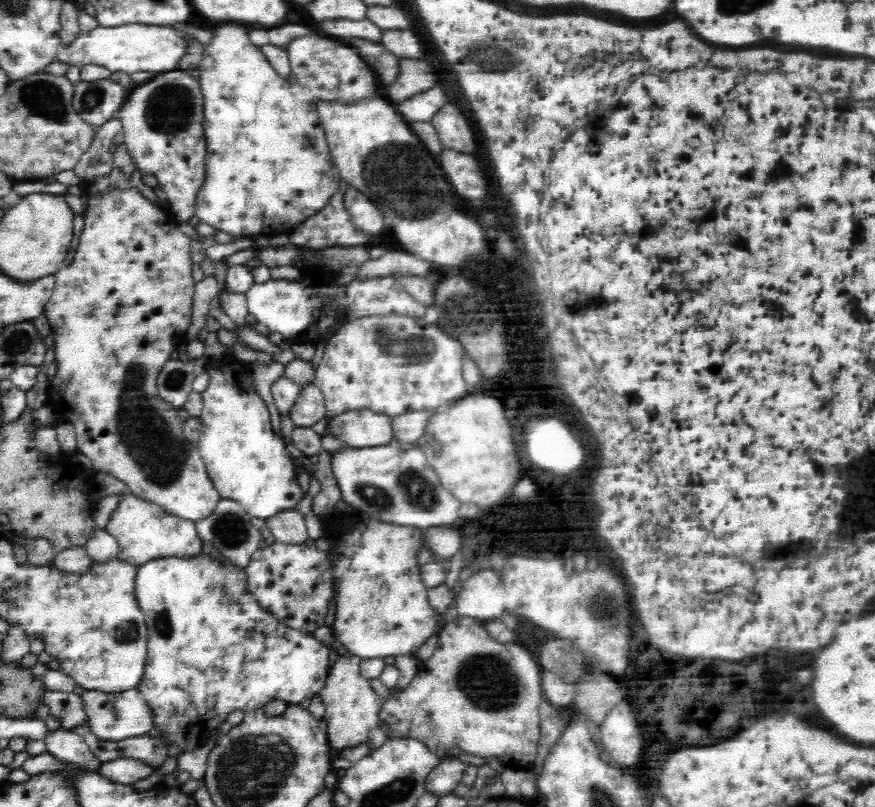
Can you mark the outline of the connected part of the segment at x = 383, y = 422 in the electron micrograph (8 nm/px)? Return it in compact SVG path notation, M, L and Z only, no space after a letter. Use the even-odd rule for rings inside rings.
M365 409L346 411L335 418L326 418L326 427L346 447L372 448L388 444L393 439L390 417Z

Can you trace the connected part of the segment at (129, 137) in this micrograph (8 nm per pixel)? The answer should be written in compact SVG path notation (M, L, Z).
M176 69L157 73L152 82L143 82L129 91L126 102L118 110L127 152L143 175L156 178L167 196L167 209L179 224L188 223L194 216L196 195L206 182L203 102L196 74Z

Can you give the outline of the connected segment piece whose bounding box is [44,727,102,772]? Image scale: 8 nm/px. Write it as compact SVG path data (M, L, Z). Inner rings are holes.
M59 727L53 731L48 730L45 736L46 752L64 762L78 765L88 772L98 772L102 762L94 756L81 736L74 731Z

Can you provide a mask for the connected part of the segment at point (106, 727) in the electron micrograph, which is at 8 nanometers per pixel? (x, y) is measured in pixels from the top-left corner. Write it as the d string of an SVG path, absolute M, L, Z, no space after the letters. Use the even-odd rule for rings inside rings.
M137 688L115 693L83 690L80 691L80 697L84 703L83 707L88 717L88 725L100 741L119 742L126 738L142 736L153 728L152 711L149 710L148 703L142 698Z

